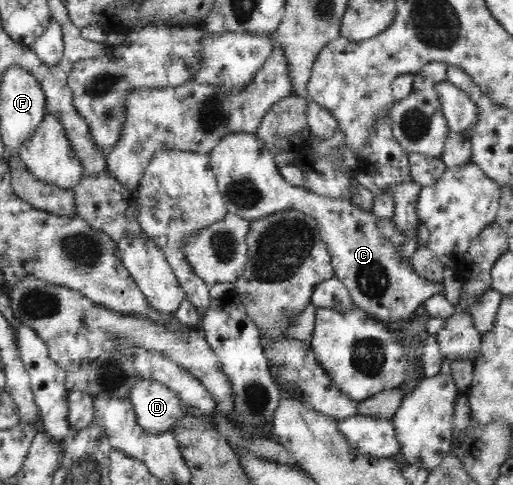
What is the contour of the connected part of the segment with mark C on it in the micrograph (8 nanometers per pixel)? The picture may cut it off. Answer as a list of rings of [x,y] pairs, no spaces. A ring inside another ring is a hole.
[[[257,133],[227,134],[209,152],[209,157],[211,167],[217,178],[218,190],[224,197],[228,213],[240,215],[248,221],[261,219],[269,214],[292,210],[299,210],[305,215],[313,217],[331,254],[335,277],[341,280],[349,290],[353,304],[359,306],[366,314],[372,315],[372,318],[387,324],[389,330],[395,330],[397,334],[401,332],[401,336],[404,336],[406,331],[402,329],[402,324],[408,322],[414,316],[416,308],[431,296],[444,292],[442,282],[434,284],[422,278],[416,274],[410,258],[400,259],[397,247],[408,242],[410,238],[407,238],[401,230],[395,227],[393,218],[380,219],[377,222],[373,212],[362,211],[348,198],[320,196],[303,187],[292,186],[282,178],[273,154],[266,148],[264,141],[260,140]]]

